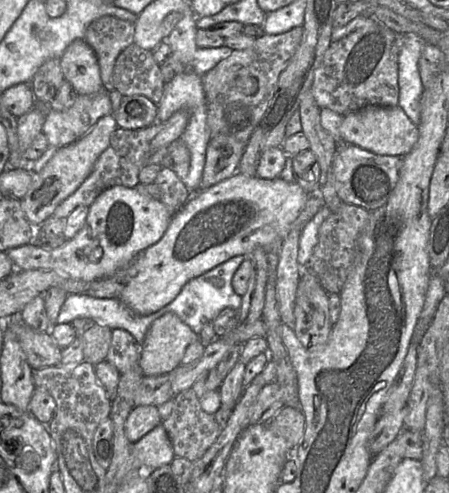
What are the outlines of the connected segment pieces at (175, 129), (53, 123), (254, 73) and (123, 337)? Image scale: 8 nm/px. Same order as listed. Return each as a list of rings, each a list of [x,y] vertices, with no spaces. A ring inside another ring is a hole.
[[[186,109],[178,110],[167,121],[138,130],[117,128],[110,137],[110,144],[96,160],[89,176],[78,189],[61,202],[52,214],[52,217],[66,219],[77,207],[89,207],[95,199],[106,189],[113,186],[134,188],[139,182],[140,170],[148,164],[149,158],[159,149],[180,138],[190,119]]]
[[[105,89],[90,95],[76,95],[73,105],[65,111],[46,110],[42,133],[46,136],[49,146],[61,148],[67,146],[88,133],[98,120],[112,114],[109,92]]]
[[[299,26],[282,34],[259,36],[252,46],[244,50],[233,50],[229,57],[202,76],[207,125],[212,137],[219,134],[230,135],[247,145],[277,91],[280,74],[293,57],[302,34],[303,27]],[[253,81],[258,82],[257,92],[253,95],[243,94],[243,88]]]
[[[119,328],[112,330],[111,345],[105,360],[114,365],[120,374],[140,363],[141,353],[142,345],[128,331]]]

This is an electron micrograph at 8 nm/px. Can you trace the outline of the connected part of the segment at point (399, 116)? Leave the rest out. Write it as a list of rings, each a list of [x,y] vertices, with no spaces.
[[[367,106],[343,116],[340,134],[344,143],[354,144],[379,155],[401,156],[408,154],[419,138],[414,125],[400,106]]]

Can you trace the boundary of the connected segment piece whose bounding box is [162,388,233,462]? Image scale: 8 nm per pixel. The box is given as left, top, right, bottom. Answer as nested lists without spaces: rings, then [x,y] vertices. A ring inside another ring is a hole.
[[[192,388],[182,391],[174,398],[174,407],[171,414],[162,421],[173,446],[175,457],[184,457],[194,462],[200,459],[214,444],[224,430],[232,409],[221,406],[213,414],[206,413]]]

